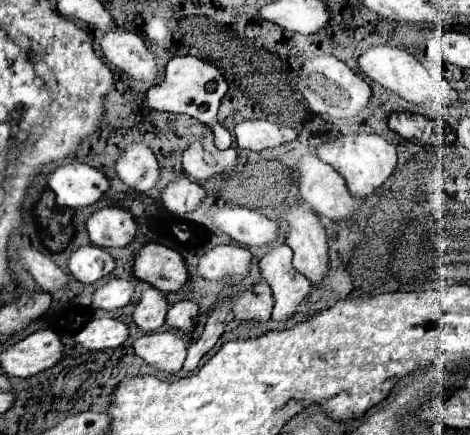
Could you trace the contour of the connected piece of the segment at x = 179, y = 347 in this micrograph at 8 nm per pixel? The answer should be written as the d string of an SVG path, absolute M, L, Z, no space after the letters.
M172 330L142 334L132 342L132 348L144 362L164 372L178 372L186 358L186 340Z

